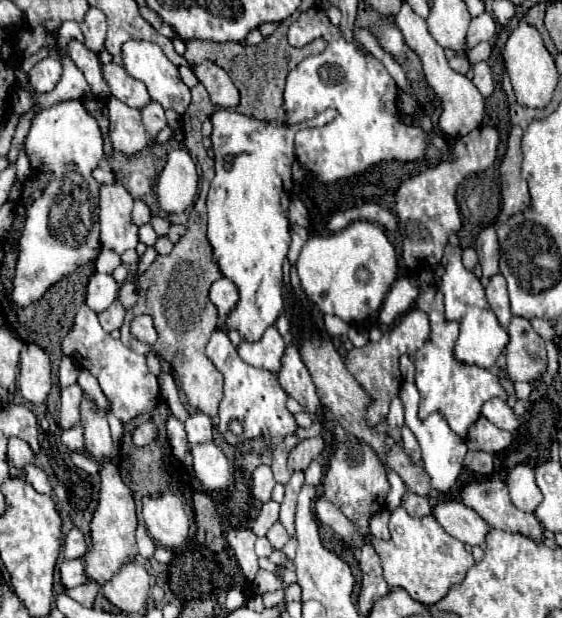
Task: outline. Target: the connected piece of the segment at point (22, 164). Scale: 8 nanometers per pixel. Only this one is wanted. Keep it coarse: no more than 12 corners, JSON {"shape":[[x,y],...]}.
{"shape":[[22,152],[16,162],[16,180],[24,184],[30,176],[30,162]]}

